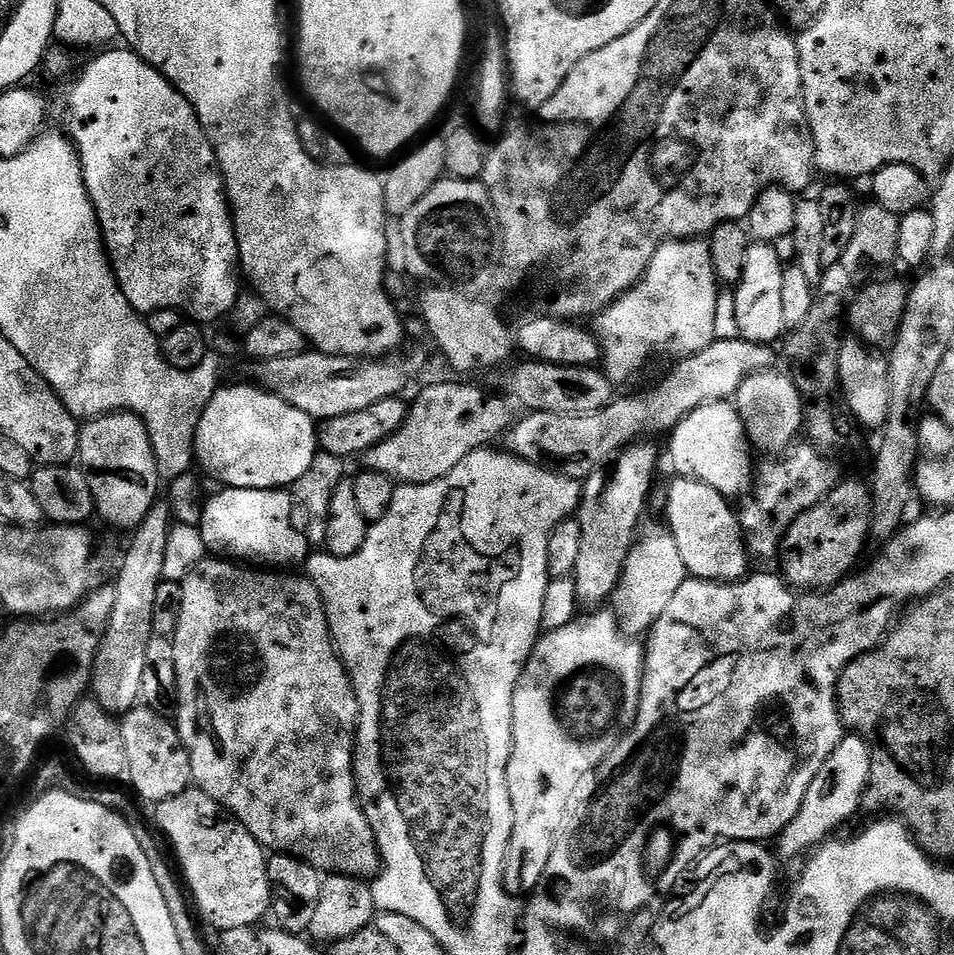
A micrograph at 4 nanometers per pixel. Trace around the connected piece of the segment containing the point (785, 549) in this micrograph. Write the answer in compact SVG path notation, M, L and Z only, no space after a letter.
M848 480L837 484L829 496L803 512L792 523L784 536L783 545L778 553L778 561L784 569L782 575L797 590L827 590L835 588L853 571L856 559L864 552L864 543L869 543L872 530L872 493L869 485L860 480Z

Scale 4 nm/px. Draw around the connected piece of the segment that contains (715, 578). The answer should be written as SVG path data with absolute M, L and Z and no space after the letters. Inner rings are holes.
M676 476L668 488L668 521L667 527L674 534L674 542L678 542L678 554L682 554L682 562L686 562L689 577L697 580L710 580L714 584L734 584L737 580L749 575L748 560L750 553L744 539L744 531L740 525L737 509L731 508L729 497L718 494L714 486L706 486L701 480L691 480L685 476Z

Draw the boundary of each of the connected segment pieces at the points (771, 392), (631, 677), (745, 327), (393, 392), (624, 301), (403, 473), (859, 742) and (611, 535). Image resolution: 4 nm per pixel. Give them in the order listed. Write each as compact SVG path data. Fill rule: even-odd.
M787 371L755 372L736 391L734 403L736 413L742 418L744 430L748 433L751 447L757 453L783 454L797 443L804 422L804 403ZM757 448L757 449L756 449Z
M596 610L588 617L581 617L571 624L562 626L562 630L544 632L537 640L526 666L516 683L514 702L512 703L512 753L508 763L508 789L510 790L511 806L514 810L514 830L510 834L508 847L508 861L504 864L504 888L513 894L531 894L542 882L549 865L550 856L554 851L555 838L564 817L565 805L568 804L570 794L577 788L578 782L587 775L592 775L599 764L614 750L620 738L631 728L639 712L640 695L643 692L644 669L646 667L646 648L639 639L629 638L620 630L620 621L611 610Z
M749 243L742 278L734 288L737 328L735 331L745 340L772 346L785 335L786 329L782 322L782 274L785 267L785 264L778 262L776 244Z
M305 350L302 354L294 354L294 358L270 358L253 363L251 379L258 382L264 391L294 406L294 410L302 410L302 414L306 414L312 420L323 422L330 418L338 418L341 414L354 414L358 410L366 410L366 406L374 406L374 402L382 402L382 398L400 396L403 388L419 374L424 360L420 356L408 356L405 360L392 359L396 358L331 356L325 352Z
M704 238L669 240L654 254L642 279L595 317L602 364L613 382L638 375L655 356L667 352L673 352L676 358L692 356L717 339L718 281L708 246Z
M432 384L420 392L416 401L411 401L408 416L402 422L402 426L390 438L386 438L378 446L364 453L362 457L363 467L369 472L386 474L397 485L401 484L429 484L438 482L462 462L470 454L474 454L479 448L495 445L496 439L503 437L514 423L512 416L513 405L507 399L500 396L491 396L472 384Z
M855 734L845 735L844 740L826 758L826 763L822 765L822 770L818 770L818 778L810 782L810 790L806 790L806 798L802 802L802 810L786 826L786 830L778 837L780 844L779 855L785 856L788 860L796 860L807 857L809 853L820 847L836 832L852 815L861 811L864 803L864 791L870 782L870 762L872 761L872 751L870 746L862 736Z
M637 442L625 448L607 470L596 472L583 481L578 509L582 547L574 579L578 586L578 598L585 609L596 610L611 601L618 578L622 578L622 566L626 566L626 558L638 539L640 519L652 492L656 463L660 460L652 444L655 443Z

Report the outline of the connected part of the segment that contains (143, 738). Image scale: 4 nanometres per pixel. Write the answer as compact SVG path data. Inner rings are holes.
M143 706L131 708L119 717L122 742L130 765L128 780L137 797L149 800L152 806L188 791L193 783L190 754L180 737L180 731L169 717Z

